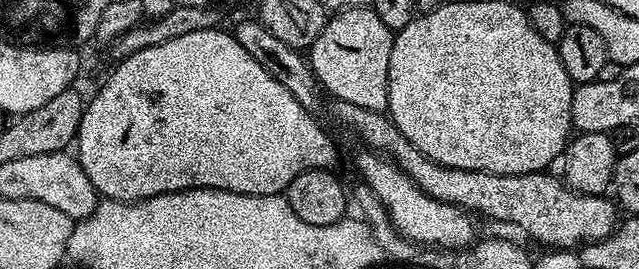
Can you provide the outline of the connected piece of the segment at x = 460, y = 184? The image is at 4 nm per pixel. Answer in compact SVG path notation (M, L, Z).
M337 99L331 103L333 104L333 115L342 124L349 125L368 144L365 146L369 150L379 151L389 161L394 162L423 193L438 199L442 203L457 205L459 209L473 215L481 213L482 216L493 217L496 221L509 221L510 224L517 225L522 232L529 233L534 240L541 241L544 247L576 249L589 243L603 241L604 238L610 236L618 224L617 206L611 200L608 202L607 196L578 193L569 188L559 176L551 177L551 172L527 173L526 175L494 175L486 171L466 171L458 167L446 167L442 163L434 163L434 159L430 159L426 155L422 155L422 151L418 151L418 147L414 147L414 143L410 143L410 139L406 139L406 135L402 135L402 131L398 131L398 127L387 112L370 111L366 107L356 107L354 103L346 103Z

